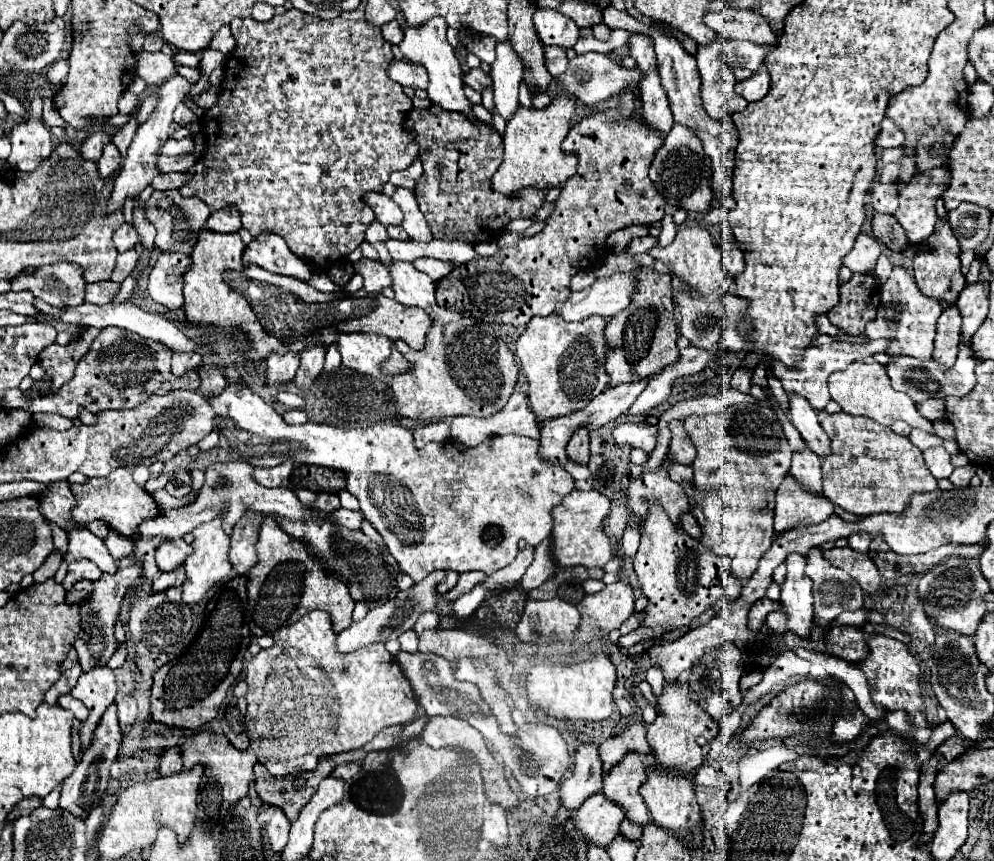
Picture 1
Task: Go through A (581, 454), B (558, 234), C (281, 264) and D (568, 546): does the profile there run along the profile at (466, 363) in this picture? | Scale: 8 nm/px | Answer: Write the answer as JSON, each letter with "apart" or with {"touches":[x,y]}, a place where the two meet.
{"A":"apart","B":{"touches":[450,306]},"C":"apart","D":"apart"}

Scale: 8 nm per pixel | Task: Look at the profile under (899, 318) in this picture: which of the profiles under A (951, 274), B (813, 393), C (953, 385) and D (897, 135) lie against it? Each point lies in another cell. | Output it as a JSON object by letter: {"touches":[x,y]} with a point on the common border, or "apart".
{"A":{"touches":[926,294]},"B":{"touches":[882,338]},"C":{"touches":[924,359]},"D":"apart"}

